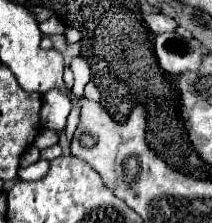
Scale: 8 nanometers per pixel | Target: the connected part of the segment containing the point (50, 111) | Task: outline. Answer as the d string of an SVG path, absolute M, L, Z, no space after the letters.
M51 89L51 93L43 95L41 121L47 129L61 131L65 127L69 111L71 111L71 99L61 89Z

